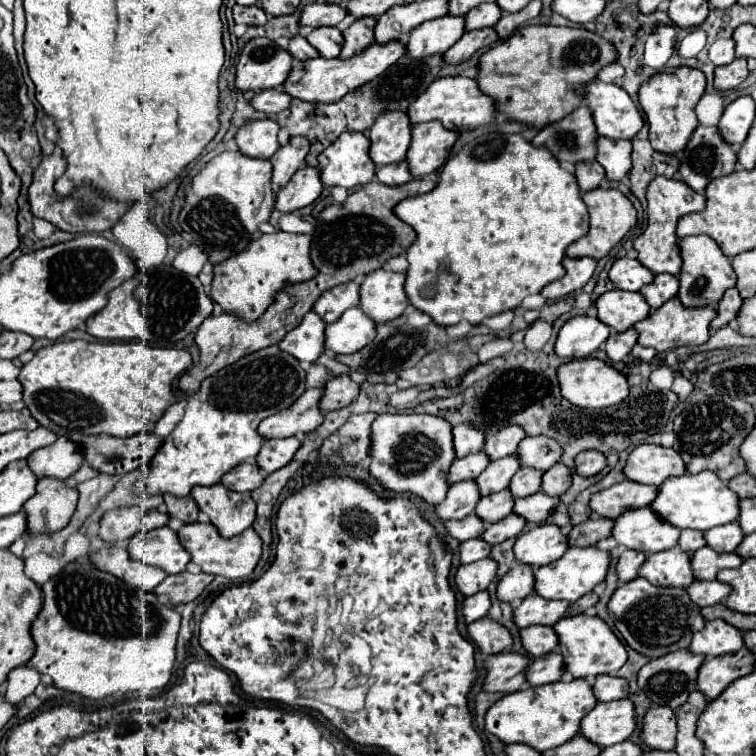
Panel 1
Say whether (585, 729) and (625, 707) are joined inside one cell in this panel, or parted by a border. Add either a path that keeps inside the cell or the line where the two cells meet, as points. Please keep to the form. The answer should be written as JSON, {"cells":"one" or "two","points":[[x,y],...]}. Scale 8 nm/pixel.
{"cells":"one","points":[[591,717]]}

